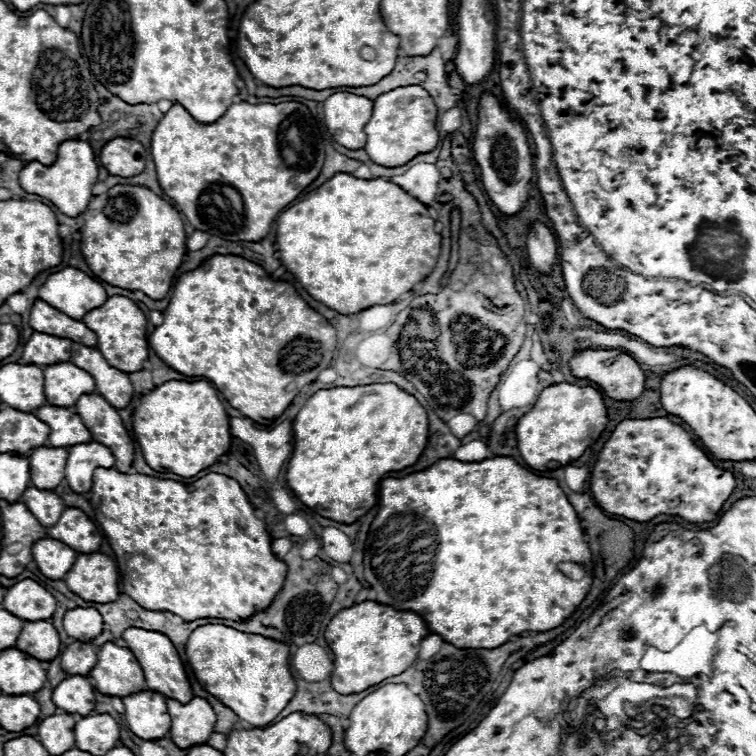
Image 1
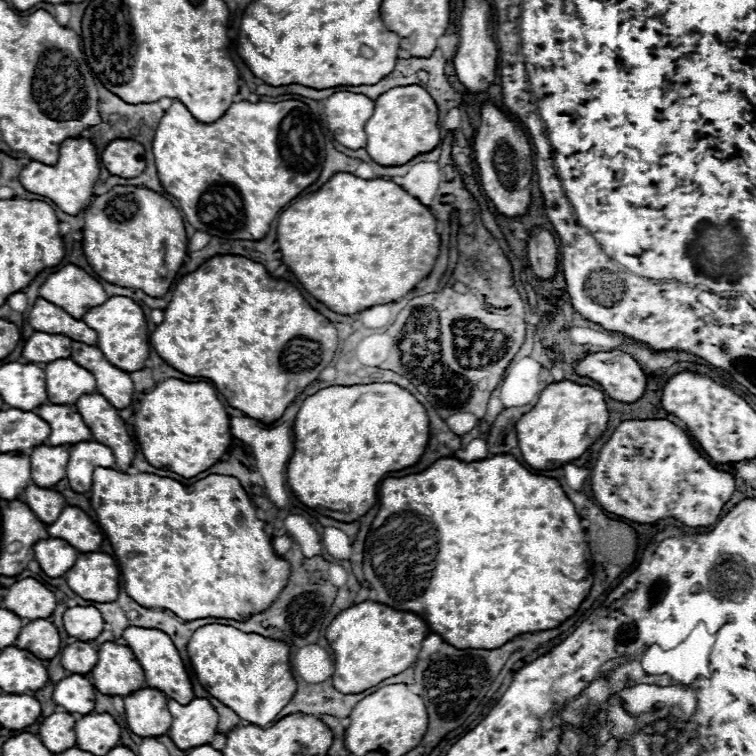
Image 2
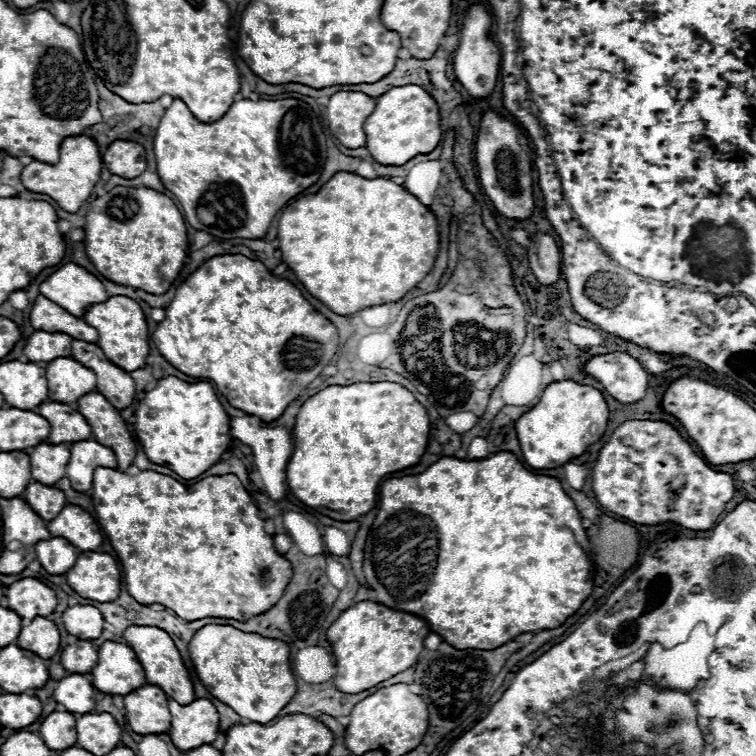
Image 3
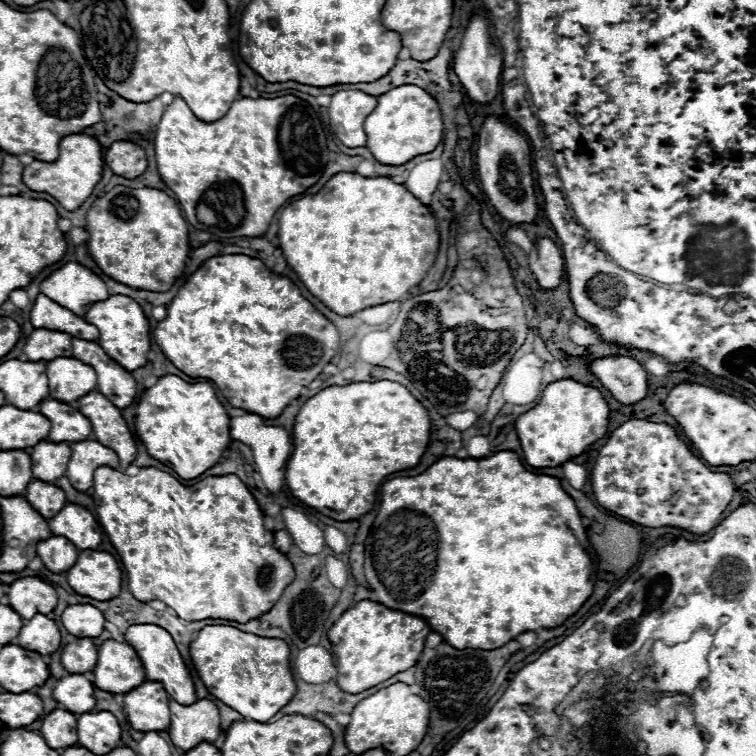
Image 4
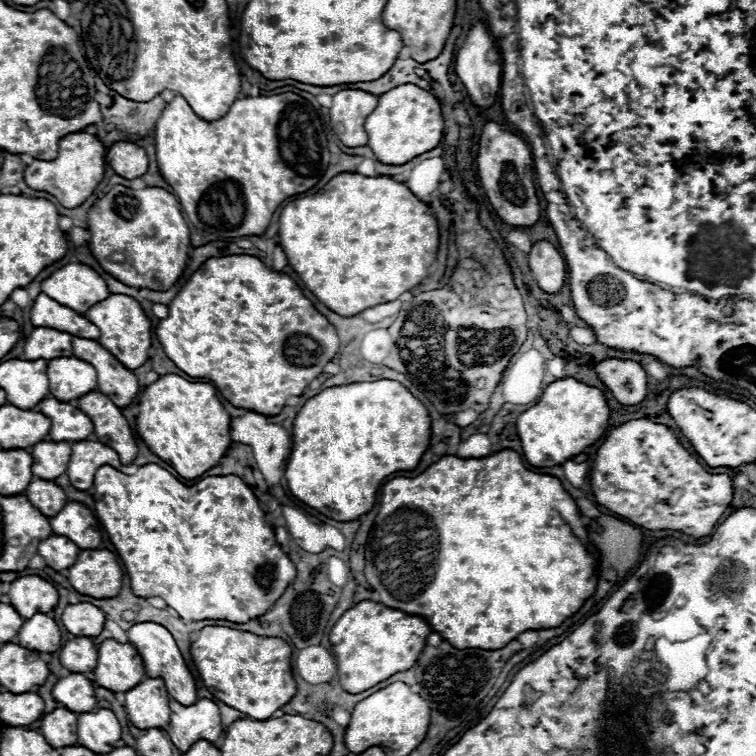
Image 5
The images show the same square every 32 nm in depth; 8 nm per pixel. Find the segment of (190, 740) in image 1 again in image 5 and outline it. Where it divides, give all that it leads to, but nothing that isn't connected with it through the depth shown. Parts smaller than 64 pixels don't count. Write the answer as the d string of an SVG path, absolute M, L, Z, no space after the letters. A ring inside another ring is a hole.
M202 698L192 706L182 706L176 700L170 700L170 722L164 730L168 732L172 744L182 752L198 740L214 744L224 734L220 710L208 698Z

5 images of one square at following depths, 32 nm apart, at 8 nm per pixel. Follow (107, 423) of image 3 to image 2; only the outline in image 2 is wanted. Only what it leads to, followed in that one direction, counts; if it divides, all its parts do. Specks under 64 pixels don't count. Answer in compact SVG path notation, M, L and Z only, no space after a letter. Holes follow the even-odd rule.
M84 394L76 402L76 410L88 424L94 440L114 452L116 470L126 472L136 456L136 444L124 420L118 416L118 410L102 394Z

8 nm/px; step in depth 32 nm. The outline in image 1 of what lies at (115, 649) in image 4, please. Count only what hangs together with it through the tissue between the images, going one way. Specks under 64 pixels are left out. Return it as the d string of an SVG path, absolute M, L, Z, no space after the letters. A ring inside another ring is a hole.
M106 642L98 650L98 662L88 674L94 688L106 696L130 696L146 688L144 672L130 648Z

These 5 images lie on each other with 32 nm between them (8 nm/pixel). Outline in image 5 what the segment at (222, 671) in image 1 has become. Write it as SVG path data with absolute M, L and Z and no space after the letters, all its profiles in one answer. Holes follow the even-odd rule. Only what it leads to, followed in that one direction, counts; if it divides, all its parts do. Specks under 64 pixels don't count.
M206 626L198 632L198 638L192 642L190 652L206 688L218 700L234 710L244 712L248 718L266 720L274 714L274 710L288 704L288 700L296 694L296 680L292 676L292 648L280 638L256 636L252 632L240 632L224 626Z

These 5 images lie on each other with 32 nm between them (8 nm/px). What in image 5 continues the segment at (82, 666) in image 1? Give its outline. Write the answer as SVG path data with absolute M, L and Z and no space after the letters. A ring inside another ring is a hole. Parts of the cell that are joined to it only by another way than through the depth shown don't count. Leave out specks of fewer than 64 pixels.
M76 636L68 640L60 650L60 662L70 672L90 672L96 668L98 650L94 642L86 636Z

